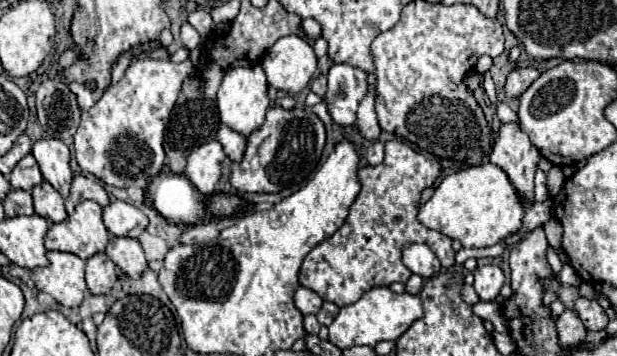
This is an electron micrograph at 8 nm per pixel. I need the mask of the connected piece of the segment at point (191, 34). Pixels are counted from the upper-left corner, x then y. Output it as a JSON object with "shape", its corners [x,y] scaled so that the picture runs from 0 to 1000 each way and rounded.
{"shape":[[[300,65],[297,76],[293,76],[293,115],[297,115],[297,126],[306,138],[306,143],[313,143],[326,115],[323,115],[323,93],[306,70],[306,65]]]}

